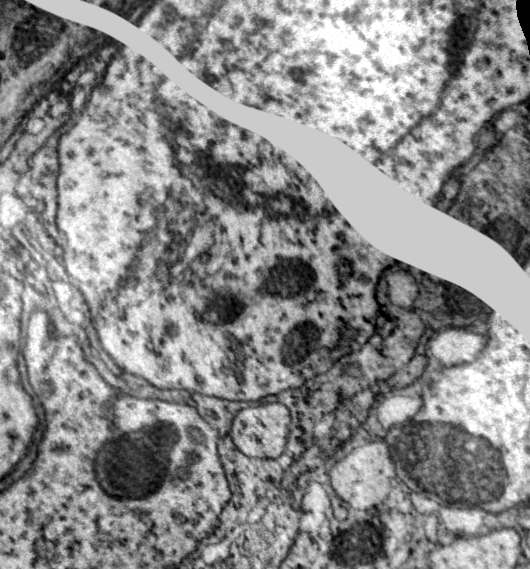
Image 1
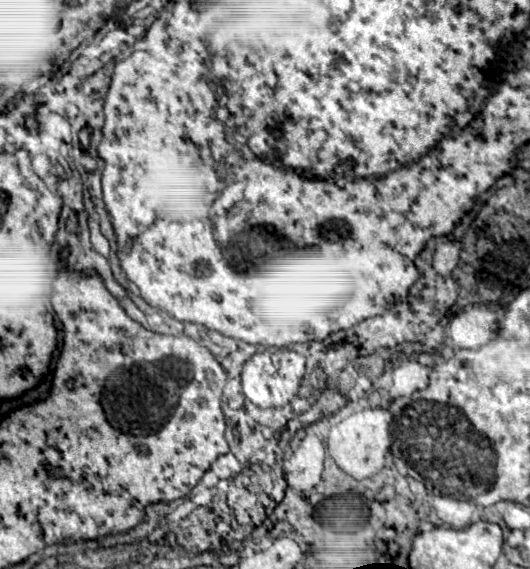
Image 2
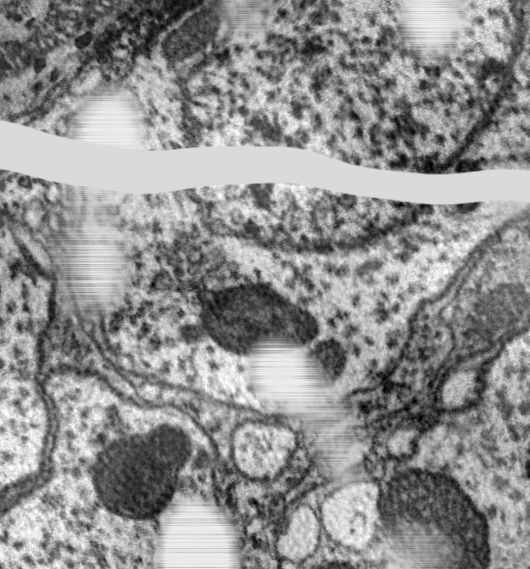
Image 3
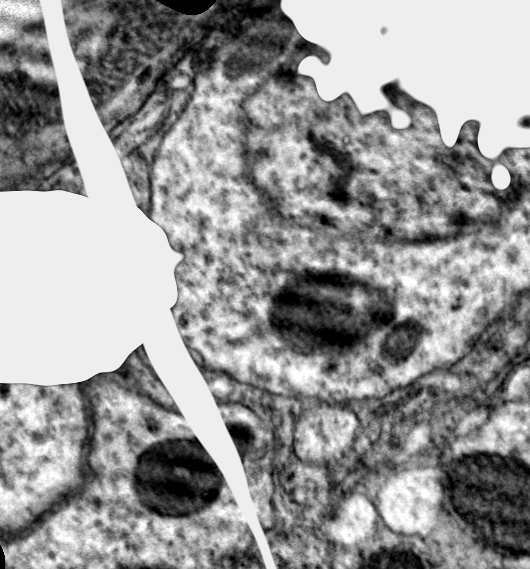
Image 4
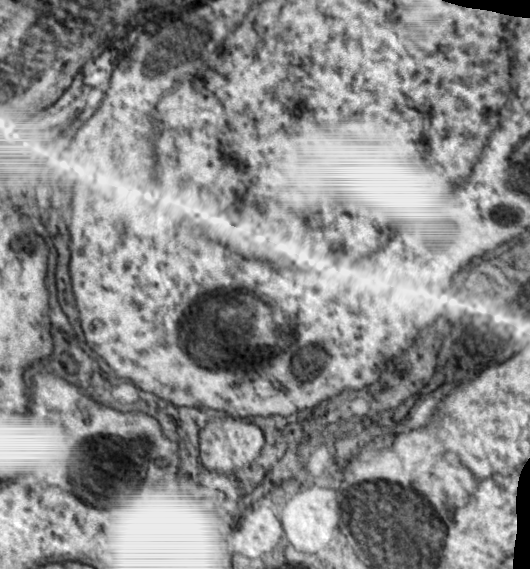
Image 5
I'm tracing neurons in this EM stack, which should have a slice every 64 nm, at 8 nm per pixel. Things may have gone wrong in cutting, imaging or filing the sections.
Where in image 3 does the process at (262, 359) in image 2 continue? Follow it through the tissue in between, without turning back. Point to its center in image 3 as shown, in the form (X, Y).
(261, 451)

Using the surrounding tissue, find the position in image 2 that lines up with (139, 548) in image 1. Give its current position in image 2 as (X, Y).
(131, 484)

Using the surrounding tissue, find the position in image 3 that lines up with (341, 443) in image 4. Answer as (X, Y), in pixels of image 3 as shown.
(279, 453)

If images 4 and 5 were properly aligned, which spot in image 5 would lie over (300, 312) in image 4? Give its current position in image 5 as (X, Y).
(205, 327)

